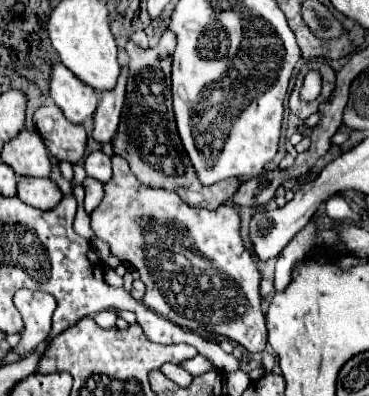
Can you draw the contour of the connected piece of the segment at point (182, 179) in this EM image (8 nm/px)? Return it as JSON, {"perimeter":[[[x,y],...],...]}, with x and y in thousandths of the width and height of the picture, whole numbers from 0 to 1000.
{"perimeter":[[[447,76],[420,121],[377,121],[355,101],[339,111],[350,141],[350,197],[344,197],[344,242],[328,288],[322,328],[306,348],[306,379],[317,394],[333,394],[360,439],[409,475],[447,475],[480,485],[491,505],[528,525],[583,530],[604,520],[621,500],[637,495],[637,480],[653,470],[653,449],[615,449],[577,470],[550,470],[496,379],[491,348],[480,338],[469,263],[463,263],[463,136],[474,126],[474,86]]]}

